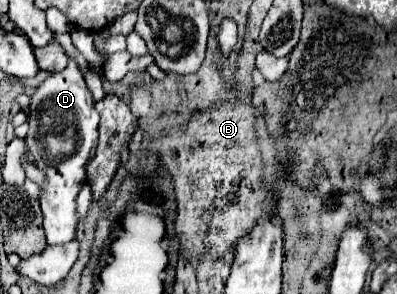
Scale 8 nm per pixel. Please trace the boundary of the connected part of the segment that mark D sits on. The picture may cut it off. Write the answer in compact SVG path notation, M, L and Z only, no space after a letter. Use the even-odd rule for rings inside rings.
M75 60L67 62L67 68L55 76L49 76L41 86L37 86L29 98L29 132L25 136L27 144L27 154L33 158L33 164L45 174L45 182L39 186L41 188L41 210L43 210L43 224L45 224L45 238L47 244L67 244L75 238L75 228L77 228L77 194L81 192L85 180L87 180L87 164L95 156L97 148L97 124L99 124L99 114L95 110L95 100L93 94L89 92L81 66ZM69 140L75 142L75 148L65 148Z

